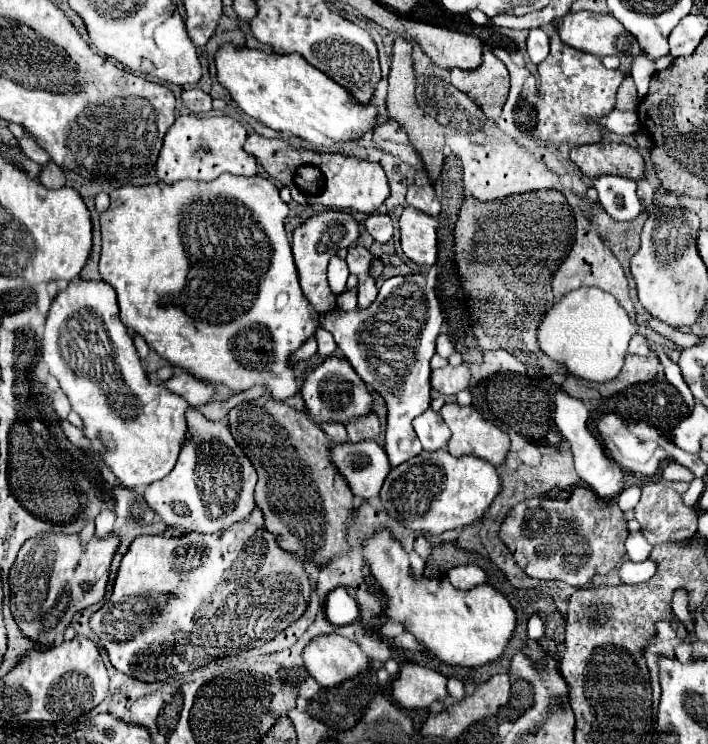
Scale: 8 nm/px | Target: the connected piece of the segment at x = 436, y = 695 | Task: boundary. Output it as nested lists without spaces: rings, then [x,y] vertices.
[[[406,663],[398,679],[392,683],[392,697],[402,709],[426,709],[434,701],[446,701],[448,679],[424,665]]]

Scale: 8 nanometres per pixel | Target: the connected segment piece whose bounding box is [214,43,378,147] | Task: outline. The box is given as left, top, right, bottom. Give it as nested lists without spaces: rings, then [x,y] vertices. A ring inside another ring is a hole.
[[[224,43],[218,47],[214,55],[216,63],[216,77],[222,87],[226,87],[232,95],[232,99],[240,105],[244,113],[250,117],[262,121],[266,127],[276,131],[290,131],[292,135],[298,135],[306,141],[310,141],[314,147],[330,147],[332,143],[350,141],[354,137],[366,135],[368,129],[374,129],[378,125],[376,121],[376,109],[372,105],[360,105],[354,99],[350,99],[350,93],[338,83],[334,83],[330,77],[326,77],[322,71],[306,63],[298,53],[290,55],[278,55],[278,53],[266,53],[260,49],[246,49],[234,43]]]

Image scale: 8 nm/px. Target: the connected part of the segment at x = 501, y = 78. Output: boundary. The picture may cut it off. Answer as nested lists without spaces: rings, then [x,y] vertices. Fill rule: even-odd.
[[[488,47],[484,51],[484,63],[482,67],[478,67],[478,71],[454,69],[450,71],[450,75],[452,75],[452,85],[460,89],[464,95],[468,95],[490,121],[500,119],[510,79],[504,63],[496,59]]]

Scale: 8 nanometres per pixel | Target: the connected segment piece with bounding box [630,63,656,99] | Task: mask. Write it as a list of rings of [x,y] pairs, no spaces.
[[[632,63],[632,77],[636,81],[636,87],[638,87],[638,97],[642,99],[642,95],[646,95],[648,91],[648,83],[652,79],[652,75],[656,73],[656,67],[654,63]]]

